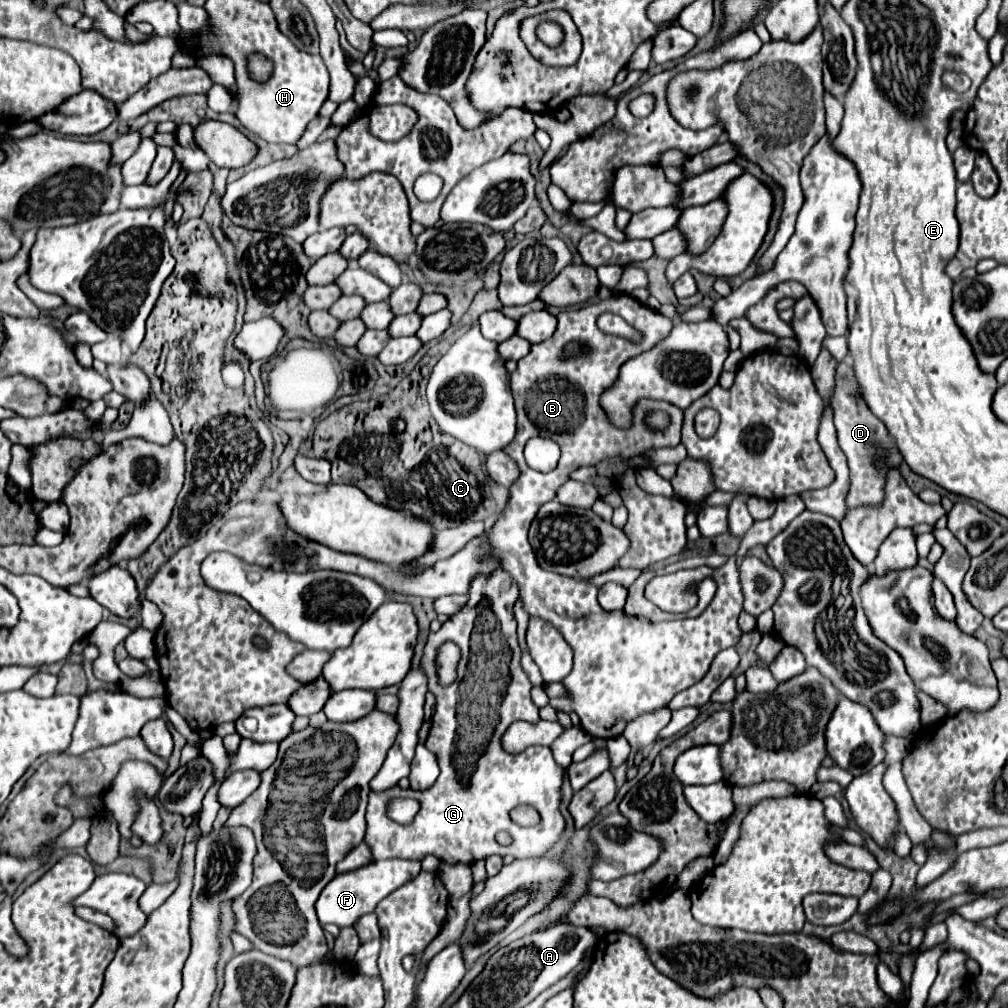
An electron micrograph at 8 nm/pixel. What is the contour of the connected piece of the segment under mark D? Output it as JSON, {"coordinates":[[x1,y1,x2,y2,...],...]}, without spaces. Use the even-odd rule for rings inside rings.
{"coordinates":[[841,362,835,370,835,388,829,398,829,404,835,412,835,430,841,450,845,452,851,468,851,490,847,494,847,506,879,506,885,498,885,478,889,468,899,468,901,454,889,436,885,424,871,414,867,404,859,396,859,384,855,384,855,374,849,362],[877,452,883,452,883,458,877,460]]}

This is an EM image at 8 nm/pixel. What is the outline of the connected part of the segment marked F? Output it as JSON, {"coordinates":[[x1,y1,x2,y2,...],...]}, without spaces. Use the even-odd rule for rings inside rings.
{"coordinates":[[377,860,359,870,337,874,323,888,317,900,317,918,321,924,337,924,339,928,353,926,363,914,373,912,379,900,383,900,403,884,411,882,419,872,421,872,421,861,418,860]]}

